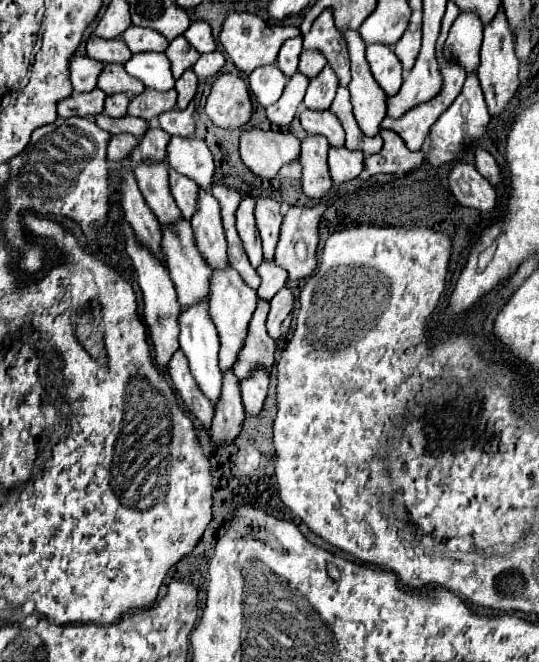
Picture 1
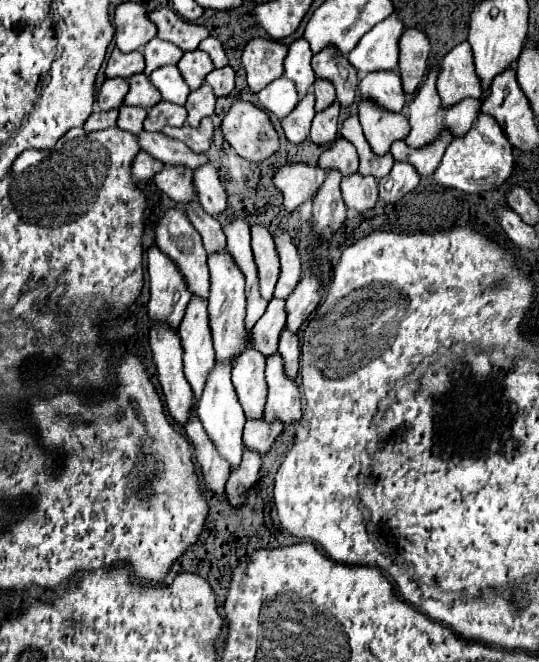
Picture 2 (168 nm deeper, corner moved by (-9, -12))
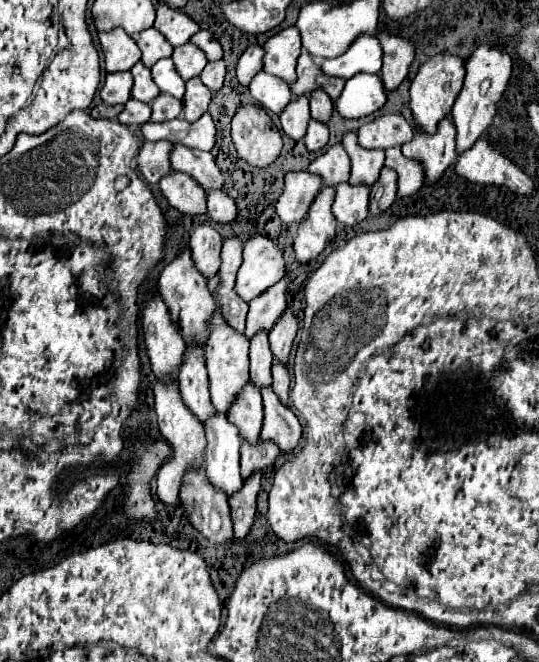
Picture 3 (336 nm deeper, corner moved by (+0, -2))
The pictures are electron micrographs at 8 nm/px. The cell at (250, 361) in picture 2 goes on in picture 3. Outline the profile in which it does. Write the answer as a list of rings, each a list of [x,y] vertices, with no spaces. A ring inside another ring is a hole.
[[[249,380],[235,396],[229,406],[231,422],[241,430],[241,438],[247,438],[249,442],[259,440],[259,430],[263,422],[263,404],[259,388]]]

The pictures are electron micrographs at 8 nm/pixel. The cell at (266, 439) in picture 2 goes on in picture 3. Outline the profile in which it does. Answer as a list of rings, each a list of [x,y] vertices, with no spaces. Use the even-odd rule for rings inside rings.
[[[243,440],[241,444],[241,476],[247,478],[247,474],[253,474],[255,470],[265,470],[273,464],[273,460],[279,454],[279,446],[269,440],[259,440],[257,444],[251,444]]]

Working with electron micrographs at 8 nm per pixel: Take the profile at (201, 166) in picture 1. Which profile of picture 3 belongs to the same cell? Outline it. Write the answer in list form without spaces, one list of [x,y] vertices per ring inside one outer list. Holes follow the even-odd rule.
[[[205,190],[207,194],[207,214],[209,218],[213,218],[215,222],[223,222],[229,224],[235,220],[237,216],[237,206],[235,202],[223,192],[223,190]]]

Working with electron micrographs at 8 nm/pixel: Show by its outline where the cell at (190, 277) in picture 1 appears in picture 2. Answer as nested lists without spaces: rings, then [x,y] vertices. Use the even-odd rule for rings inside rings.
[[[192,296],[178,330],[184,348],[184,374],[194,390],[196,400],[200,400],[208,372],[214,366],[214,348],[206,306],[206,300]]]

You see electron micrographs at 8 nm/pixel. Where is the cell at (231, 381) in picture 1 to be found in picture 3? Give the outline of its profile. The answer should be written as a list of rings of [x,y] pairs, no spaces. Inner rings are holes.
[[[253,472],[247,480],[243,480],[243,488],[229,496],[231,520],[233,520],[233,530],[237,540],[243,540],[249,534],[257,510],[255,502],[257,502],[259,488],[261,488],[261,474]]]

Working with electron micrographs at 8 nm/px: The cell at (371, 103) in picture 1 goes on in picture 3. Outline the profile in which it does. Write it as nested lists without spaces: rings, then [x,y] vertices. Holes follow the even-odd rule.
[[[385,114],[373,122],[363,124],[359,130],[359,144],[363,148],[387,150],[391,146],[401,146],[413,134],[411,124],[401,114]]]

